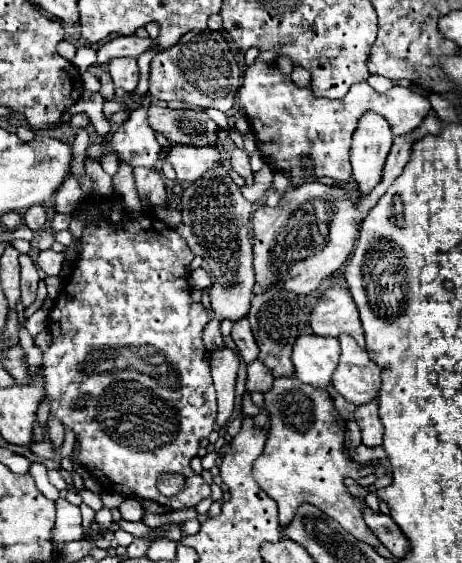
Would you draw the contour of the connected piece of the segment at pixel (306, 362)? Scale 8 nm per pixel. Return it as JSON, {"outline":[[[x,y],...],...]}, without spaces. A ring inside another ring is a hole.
{"outline":[[[300,334],[294,344],[296,378],[312,388],[326,390],[340,358],[340,342],[316,334]]]}

